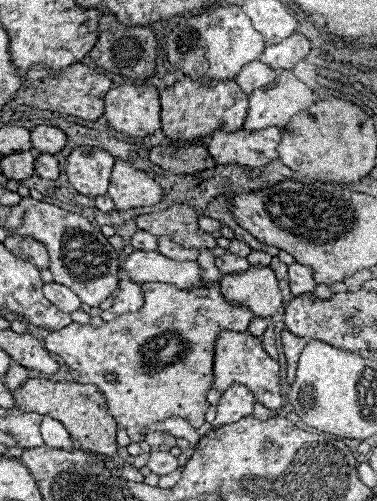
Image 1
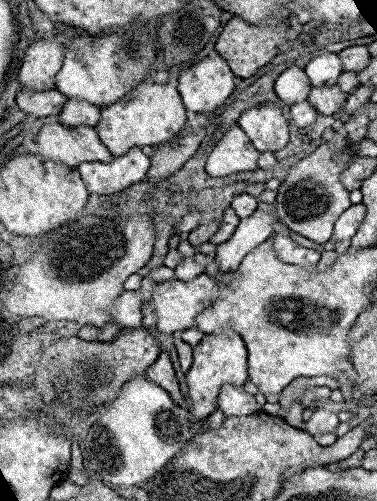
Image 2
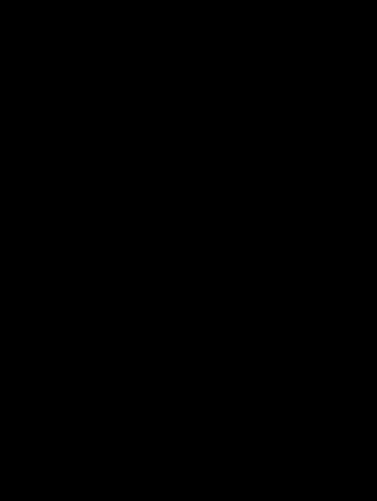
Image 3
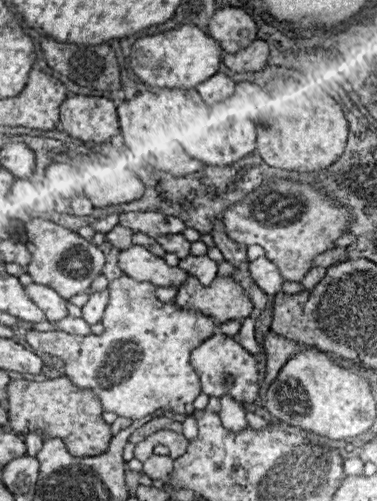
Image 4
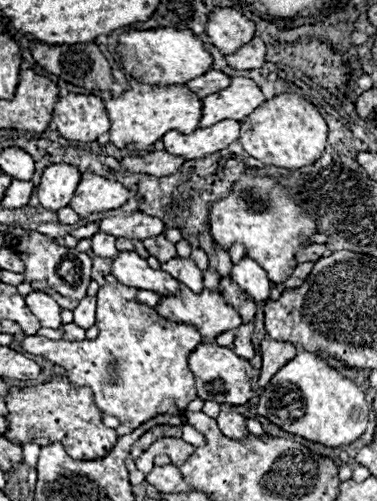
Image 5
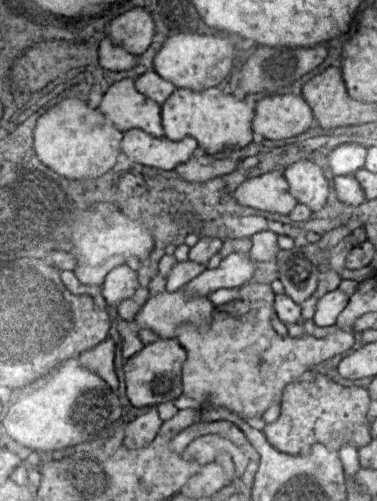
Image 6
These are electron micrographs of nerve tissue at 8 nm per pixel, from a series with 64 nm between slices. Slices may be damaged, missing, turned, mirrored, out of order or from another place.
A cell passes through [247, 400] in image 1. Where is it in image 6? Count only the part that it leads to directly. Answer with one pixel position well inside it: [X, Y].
[139, 432]

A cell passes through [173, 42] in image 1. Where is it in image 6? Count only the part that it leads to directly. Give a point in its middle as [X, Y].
[191, 62]

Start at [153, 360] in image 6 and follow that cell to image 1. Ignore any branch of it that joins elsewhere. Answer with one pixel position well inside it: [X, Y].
[239, 359]

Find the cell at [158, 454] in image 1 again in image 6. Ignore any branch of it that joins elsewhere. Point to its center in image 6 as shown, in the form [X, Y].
[210, 478]

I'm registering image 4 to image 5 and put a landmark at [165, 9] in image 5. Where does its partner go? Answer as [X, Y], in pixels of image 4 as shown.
[180, 14]

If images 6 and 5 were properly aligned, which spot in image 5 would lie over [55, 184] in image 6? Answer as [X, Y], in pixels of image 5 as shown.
[307, 178]

